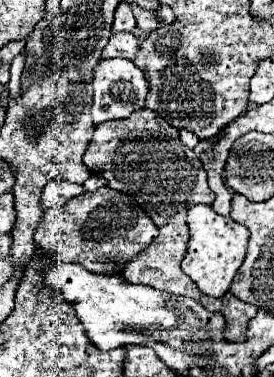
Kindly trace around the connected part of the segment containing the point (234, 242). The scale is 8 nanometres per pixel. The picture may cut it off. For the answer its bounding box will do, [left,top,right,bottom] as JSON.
[182,205,248,297]

